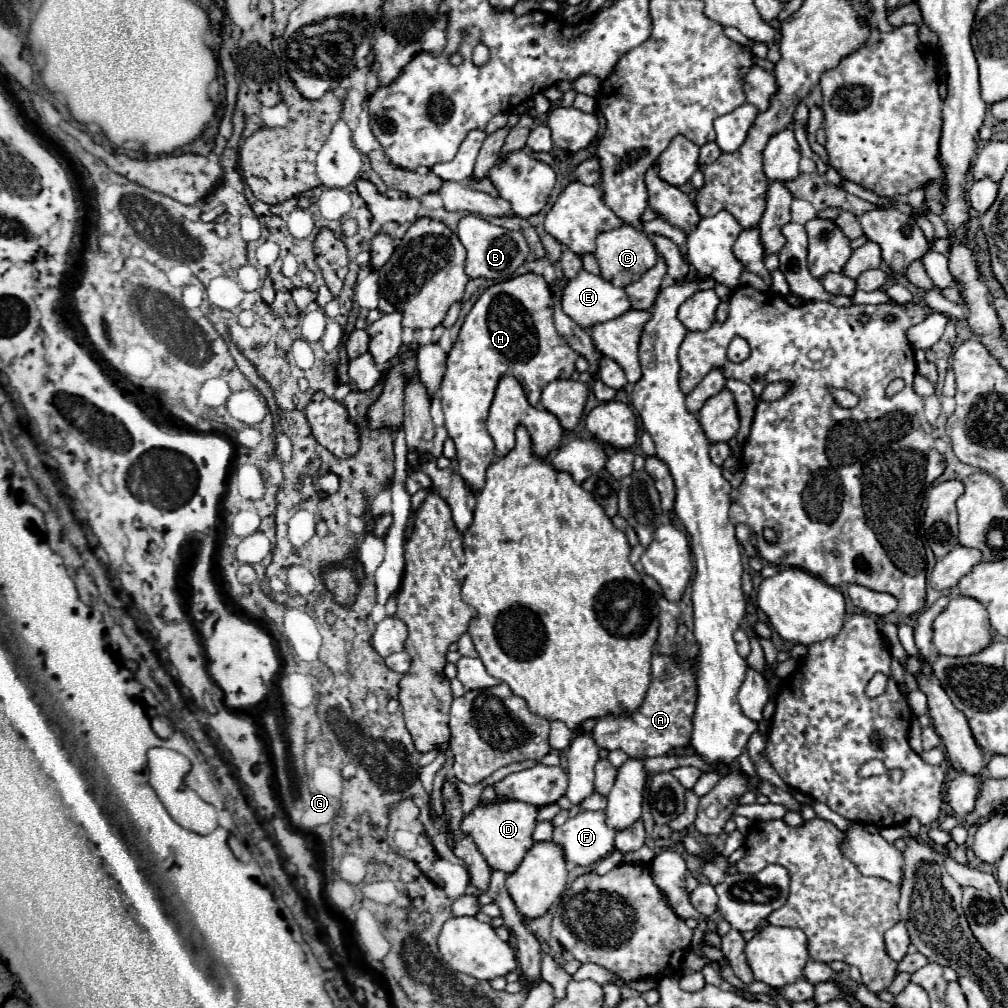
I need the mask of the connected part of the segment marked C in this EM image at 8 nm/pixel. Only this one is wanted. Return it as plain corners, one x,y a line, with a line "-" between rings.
622,224
620,228
600,232
600,236
596,238
596,252
594,254
600,264
600,274
608,282
612,282
614,286
620,286
620,288
628,286
630,282
636,282
658,260
658,252
656,252
656,246
652,244
652,240
646,234
632,228
630,224

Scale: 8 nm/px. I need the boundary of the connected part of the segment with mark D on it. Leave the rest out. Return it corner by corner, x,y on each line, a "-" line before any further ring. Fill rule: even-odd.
494,800
490,804
480,802
468,816
464,816
462,830
474,838
474,844
484,854
490,868
510,874
516,870
524,854
534,844
532,832
536,828
536,818
538,818
538,808
528,802
520,800

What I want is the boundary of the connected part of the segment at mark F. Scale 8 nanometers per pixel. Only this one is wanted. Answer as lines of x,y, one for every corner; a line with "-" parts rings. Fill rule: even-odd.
602,810
580,812
554,828
554,842
564,846
564,858
588,866
614,850
616,830
606,826

